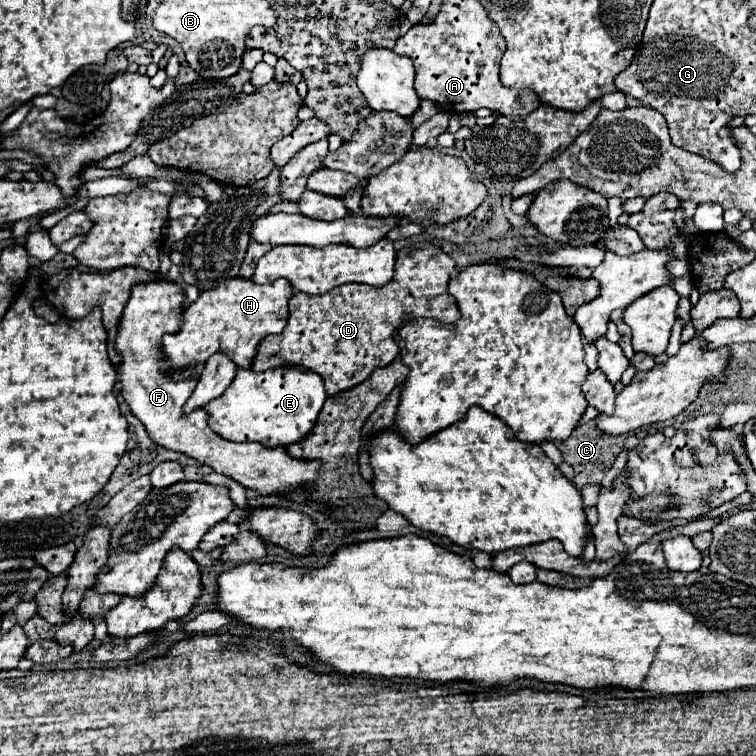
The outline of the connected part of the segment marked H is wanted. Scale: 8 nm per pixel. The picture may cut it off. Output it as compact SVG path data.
M243 277L225 279L215 289L201 293L183 309L179 333L163 337L163 355L169 359L165 371L181 371L191 361L205 363L217 351L227 353L237 367L251 367L261 337L281 333L287 325L287 301L291 295L293 287L287 279L257 285Z

